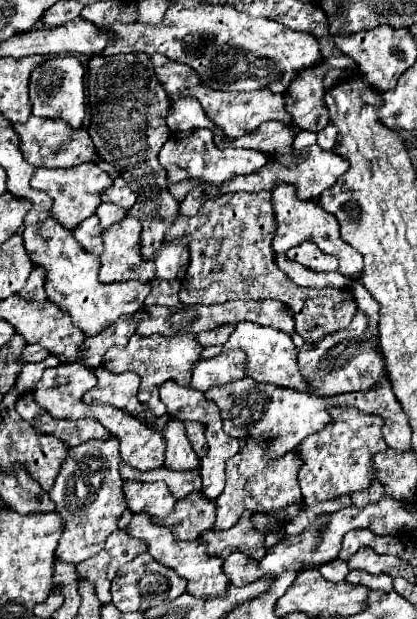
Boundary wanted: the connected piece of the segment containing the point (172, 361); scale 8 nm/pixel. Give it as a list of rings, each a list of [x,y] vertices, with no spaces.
[[[133,335],[125,347],[113,347],[105,353],[103,366],[114,374],[125,371],[136,372],[141,383],[139,387],[139,401],[143,403],[145,411],[137,415],[137,419],[143,423],[149,415],[161,417],[165,415],[165,405],[159,399],[159,387],[167,379],[179,379],[179,385],[189,387],[189,375],[191,375],[191,365],[199,361],[201,345],[195,341],[195,335],[177,335],[177,337],[165,337],[165,335]]]

